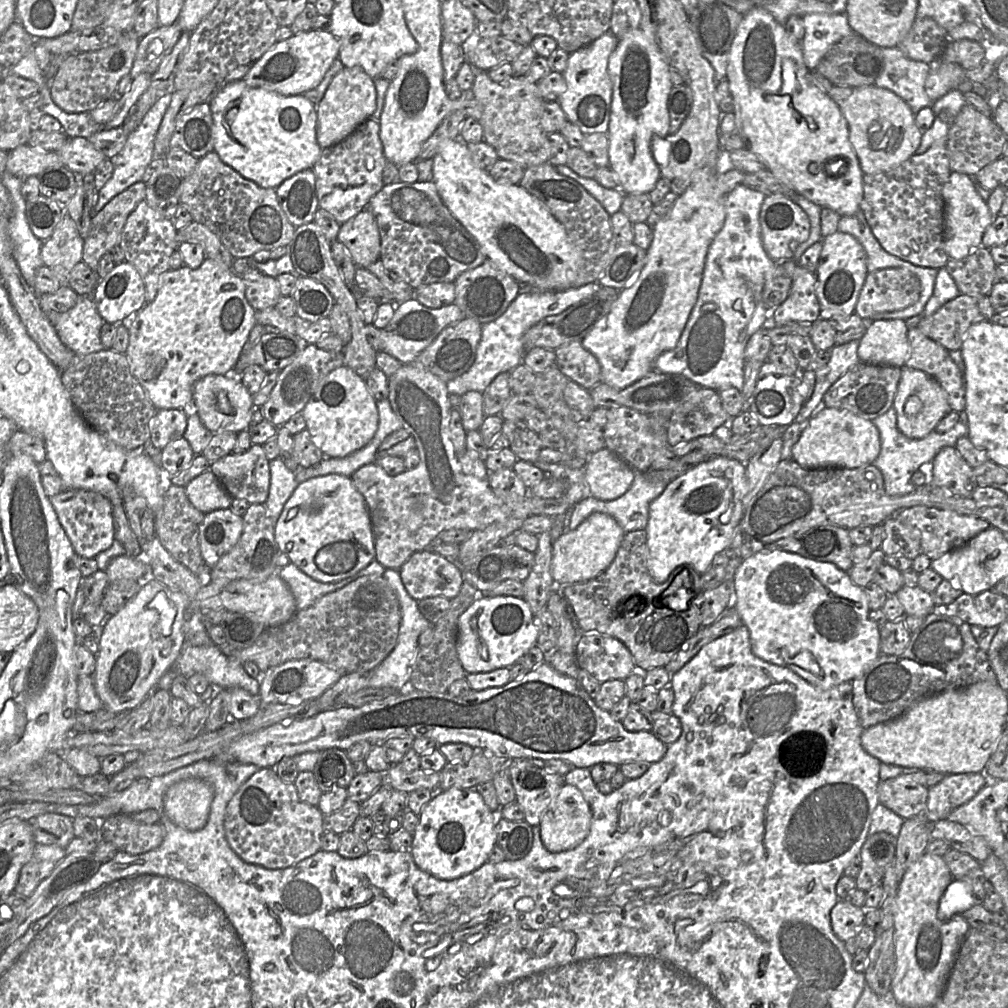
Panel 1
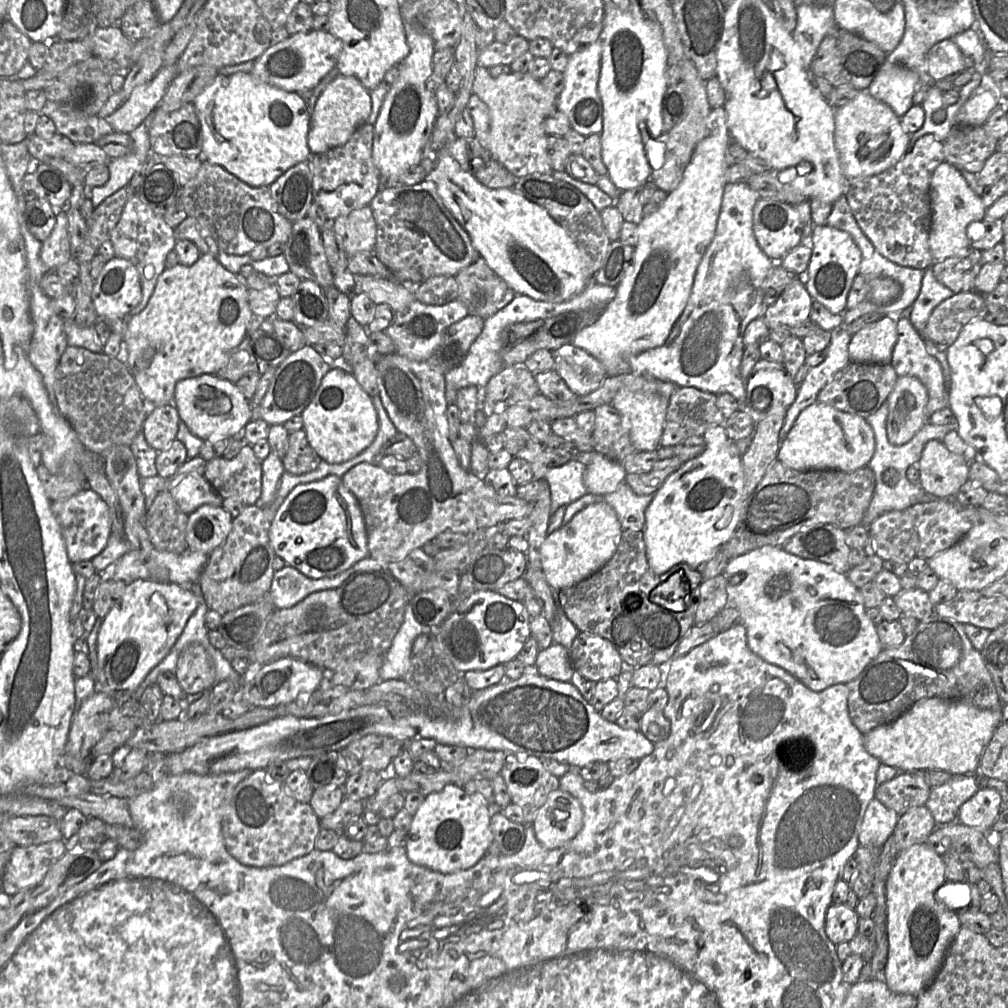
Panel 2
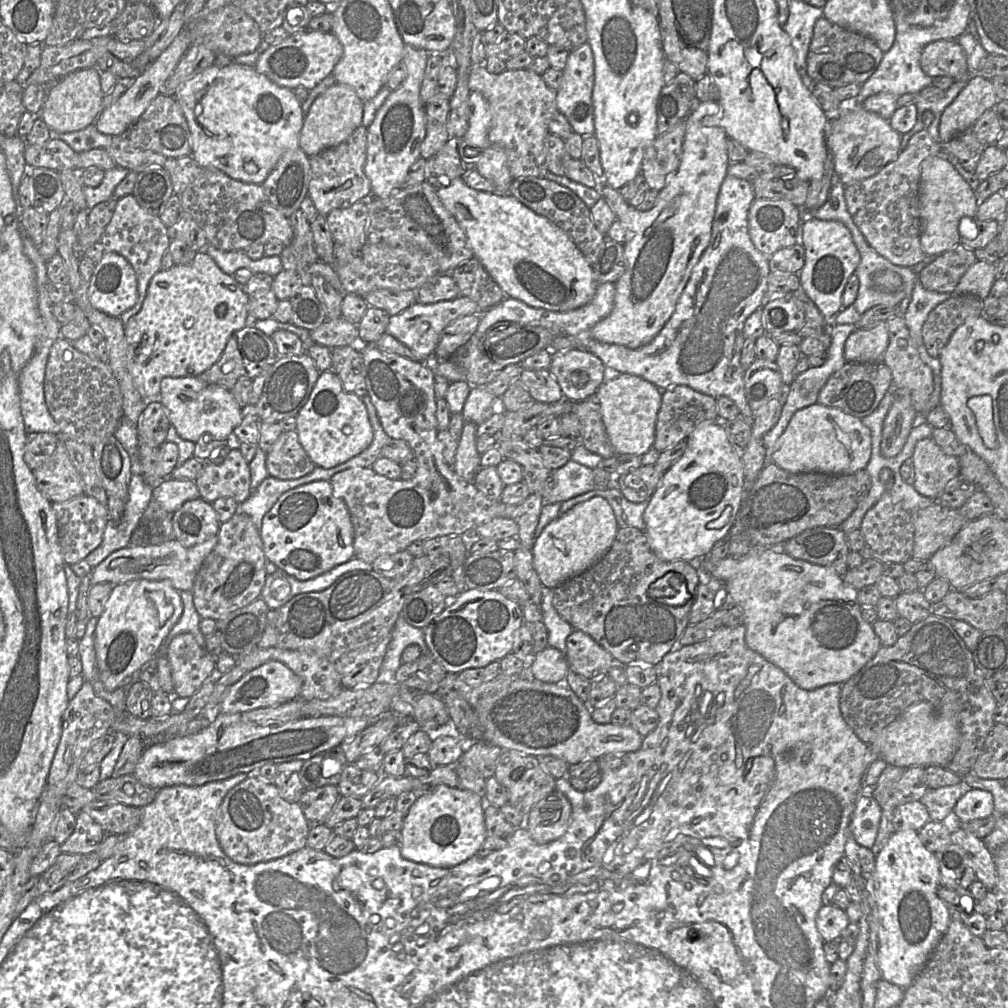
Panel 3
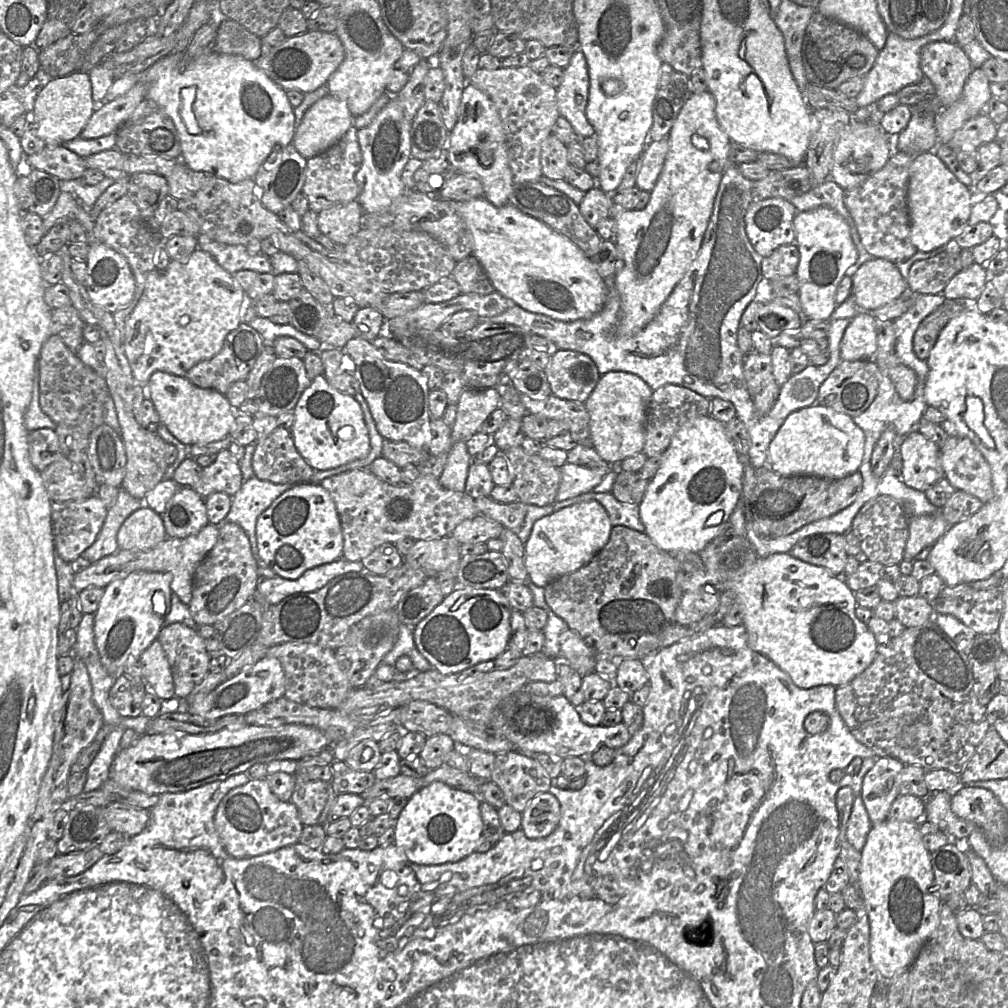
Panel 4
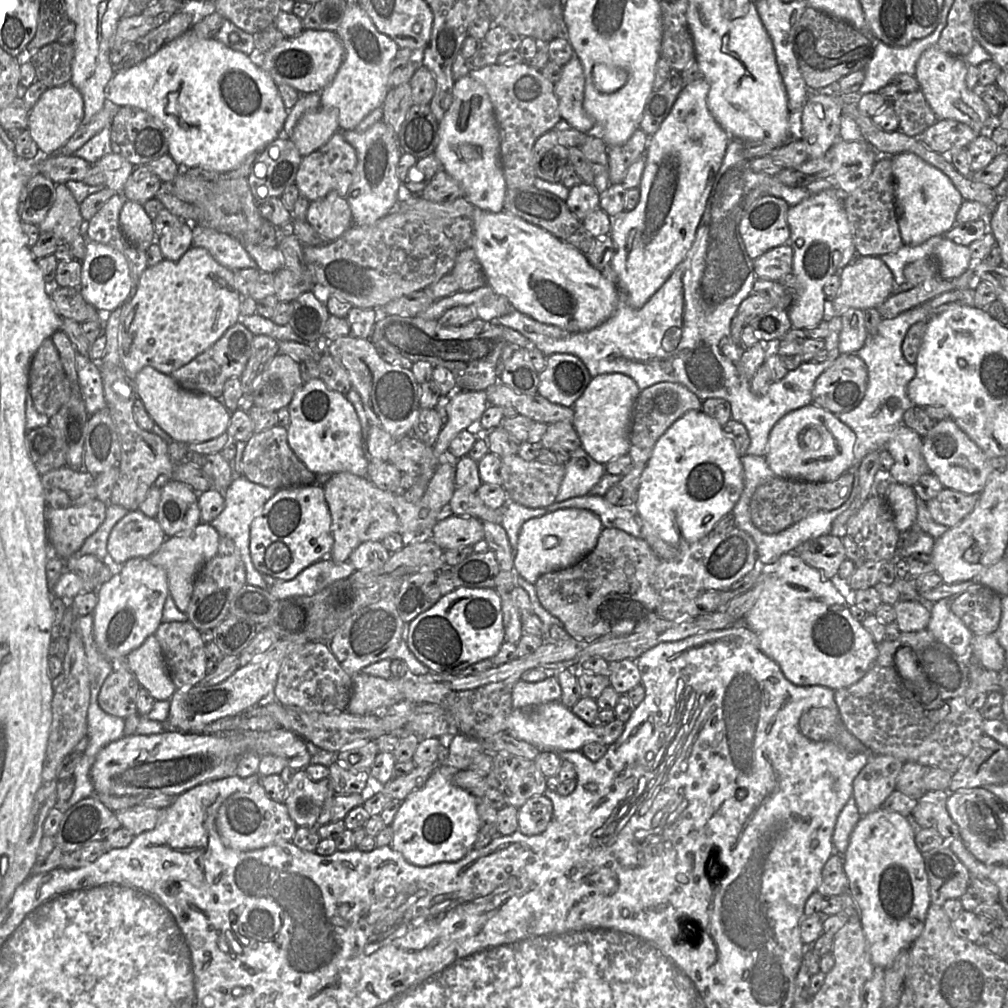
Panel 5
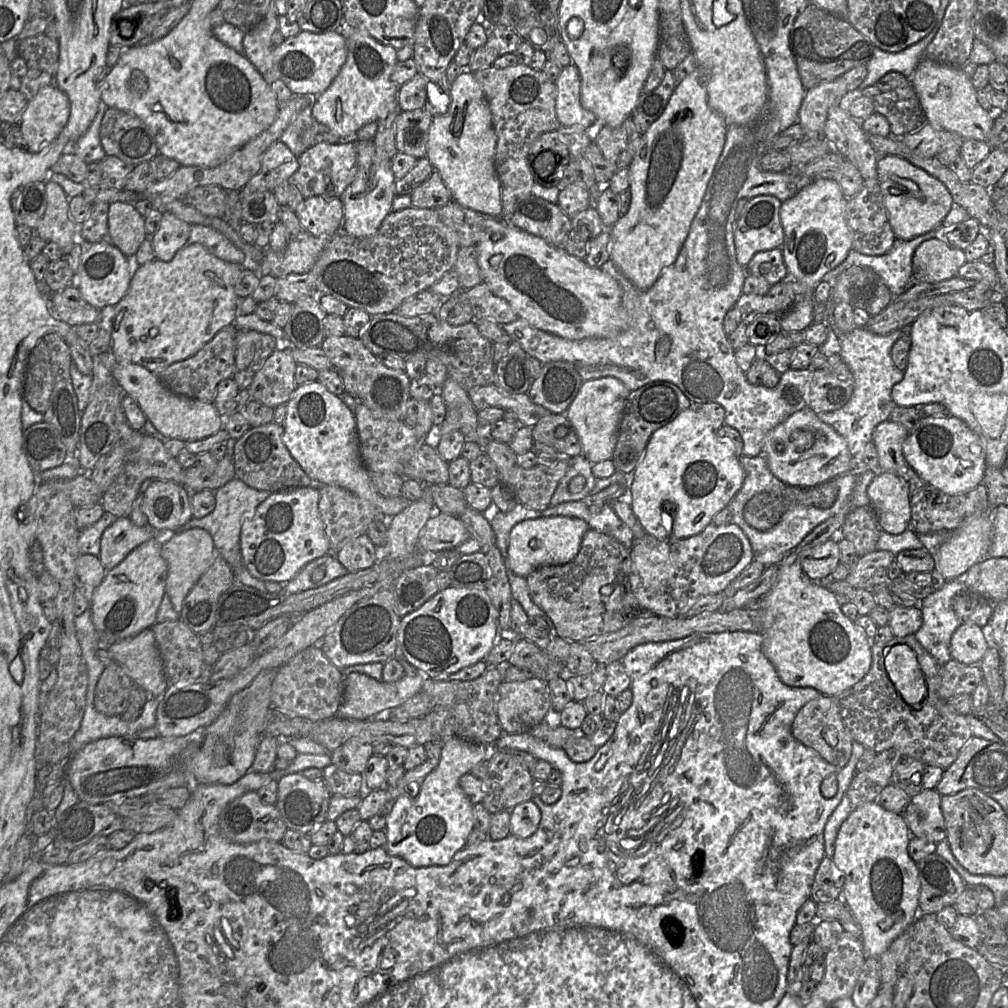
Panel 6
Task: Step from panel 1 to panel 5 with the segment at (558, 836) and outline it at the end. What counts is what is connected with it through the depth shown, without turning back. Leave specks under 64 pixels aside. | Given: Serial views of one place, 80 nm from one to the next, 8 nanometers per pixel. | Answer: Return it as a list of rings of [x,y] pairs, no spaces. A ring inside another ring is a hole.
[[[545,795],[530,798],[518,809],[518,831],[525,836],[542,834],[553,816],[553,804]]]

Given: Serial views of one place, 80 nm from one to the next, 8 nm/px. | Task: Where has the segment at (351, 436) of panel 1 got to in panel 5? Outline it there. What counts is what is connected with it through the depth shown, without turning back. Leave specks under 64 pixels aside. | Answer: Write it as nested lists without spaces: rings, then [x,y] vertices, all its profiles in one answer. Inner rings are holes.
[[[321,378],[304,383],[288,405],[288,444],[314,474],[350,472],[368,477],[370,457],[366,452],[362,427],[354,406],[341,393],[330,390]]]

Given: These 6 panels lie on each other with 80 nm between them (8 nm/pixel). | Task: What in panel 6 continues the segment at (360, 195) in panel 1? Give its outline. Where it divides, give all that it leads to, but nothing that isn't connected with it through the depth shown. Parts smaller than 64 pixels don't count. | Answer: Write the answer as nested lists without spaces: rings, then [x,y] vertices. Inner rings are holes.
[[[315,143],[299,157],[299,167],[288,183],[295,184],[303,197],[322,196],[325,199],[341,197],[344,190],[353,182],[358,171],[355,143],[330,144]]]

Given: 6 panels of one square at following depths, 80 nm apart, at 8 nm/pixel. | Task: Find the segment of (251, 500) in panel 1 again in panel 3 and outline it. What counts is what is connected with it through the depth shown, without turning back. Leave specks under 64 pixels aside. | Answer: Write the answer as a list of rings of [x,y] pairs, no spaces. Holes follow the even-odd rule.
[[[232,449],[220,464],[204,464],[195,483],[200,498],[212,503],[221,497],[233,498],[237,503],[251,494],[251,472],[240,450]]]

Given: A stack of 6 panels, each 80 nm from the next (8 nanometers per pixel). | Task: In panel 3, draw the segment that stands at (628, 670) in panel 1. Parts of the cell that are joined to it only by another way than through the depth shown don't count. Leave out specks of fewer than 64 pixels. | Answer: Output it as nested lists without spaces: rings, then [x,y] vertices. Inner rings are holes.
[[[573,630],[567,637],[565,657],[569,669],[588,680],[607,675],[612,667],[626,666],[580,630]]]

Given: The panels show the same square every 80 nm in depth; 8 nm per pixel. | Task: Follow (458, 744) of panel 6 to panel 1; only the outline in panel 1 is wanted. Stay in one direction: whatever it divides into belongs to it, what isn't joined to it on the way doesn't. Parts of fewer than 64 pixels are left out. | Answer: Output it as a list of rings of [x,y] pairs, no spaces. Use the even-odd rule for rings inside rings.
[[[451,787],[444,791],[437,791],[433,793],[433,797],[418,816],[419,822],[412,835],[412,845],[409,851],[415,864],[422,871],[439,880],[450,881],[475,872],[489,861],[497,842],[495,825],[498,814],[486,805],[481,794],[475,789]]]

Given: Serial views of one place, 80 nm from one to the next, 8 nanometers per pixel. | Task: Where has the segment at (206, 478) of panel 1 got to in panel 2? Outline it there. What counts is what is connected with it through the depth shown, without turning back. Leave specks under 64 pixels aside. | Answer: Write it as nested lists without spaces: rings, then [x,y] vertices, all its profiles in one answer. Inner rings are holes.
[[[189,474],[168,488],[182,512],[190,514],[202,505],[222,506],[223,498],[201,474]]]

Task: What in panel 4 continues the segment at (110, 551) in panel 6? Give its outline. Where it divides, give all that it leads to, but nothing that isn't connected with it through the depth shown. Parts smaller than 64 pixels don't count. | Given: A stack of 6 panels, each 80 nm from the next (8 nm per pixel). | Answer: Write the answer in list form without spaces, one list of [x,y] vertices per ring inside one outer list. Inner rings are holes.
[[[143,506],[134,511],[117,533],[119,550],[148,551],[168,538],[161,514]]]

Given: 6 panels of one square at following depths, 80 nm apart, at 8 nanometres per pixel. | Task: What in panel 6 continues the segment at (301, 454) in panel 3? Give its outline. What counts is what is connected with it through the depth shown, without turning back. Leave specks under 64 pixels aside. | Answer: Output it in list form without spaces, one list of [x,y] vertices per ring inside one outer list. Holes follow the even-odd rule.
[[[273,422],[250,427],[241,438],[235,441],[233,449],[235,477],[251,488],[270,493],[311,486],[313,480],[291,456],[283,442],[283,433],[283,426]]]

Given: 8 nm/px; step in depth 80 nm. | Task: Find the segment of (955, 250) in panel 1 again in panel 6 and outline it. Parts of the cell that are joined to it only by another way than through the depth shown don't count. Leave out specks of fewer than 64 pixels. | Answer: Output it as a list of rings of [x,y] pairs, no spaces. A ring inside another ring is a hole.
[[[879,156],[877,178],[895,236],[902,240],[910,240],[939,228],[954,204],[945,185],[900,156]]]

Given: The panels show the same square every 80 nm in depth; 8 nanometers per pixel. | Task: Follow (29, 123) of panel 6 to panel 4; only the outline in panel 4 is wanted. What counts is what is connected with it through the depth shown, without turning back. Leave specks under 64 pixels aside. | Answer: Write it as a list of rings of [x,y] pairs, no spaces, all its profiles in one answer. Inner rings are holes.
[[[74,71],[69,75],[51,79],[38,94],[34,108],[28,115],[31,120],[31,126],[36,128],[37,135],[45,141],[46,146],[58,146],[79,137],[94,111],[95,104],[92,98],[89,74],[86,71]]]

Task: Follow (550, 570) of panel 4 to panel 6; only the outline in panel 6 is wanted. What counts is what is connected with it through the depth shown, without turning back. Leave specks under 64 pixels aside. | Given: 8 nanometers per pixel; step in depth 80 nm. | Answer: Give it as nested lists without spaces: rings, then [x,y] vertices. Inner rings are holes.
[[[567,516],[541,517],[517,523],[511,530],[508,543],[508,568],[523,578],[542,566],[563,565],[573,560],[579,552],[588,523]]]

